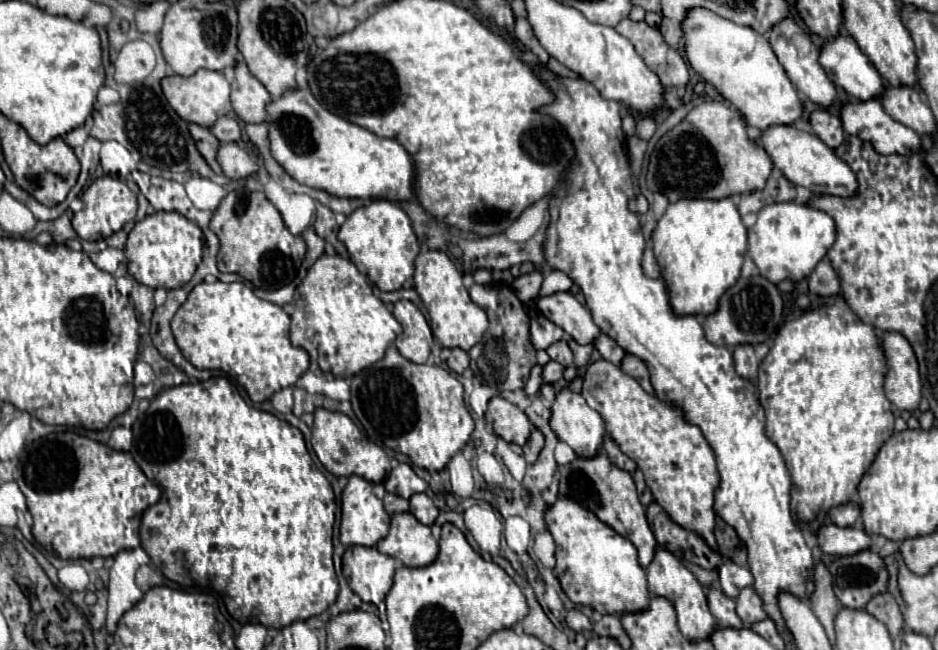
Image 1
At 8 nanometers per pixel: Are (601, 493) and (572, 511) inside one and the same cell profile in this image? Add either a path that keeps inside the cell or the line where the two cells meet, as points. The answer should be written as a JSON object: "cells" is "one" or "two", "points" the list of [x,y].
{"cells":"two","points":[[560,495],[579,502],[587,510],[594,512],[599,520],[613,528],[615,532],[628,538],[637,549],[639,564]]}

